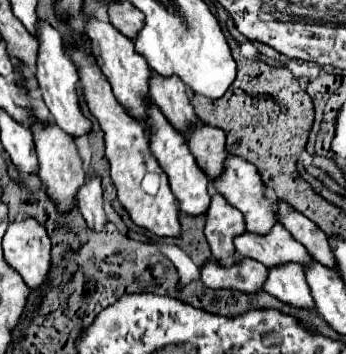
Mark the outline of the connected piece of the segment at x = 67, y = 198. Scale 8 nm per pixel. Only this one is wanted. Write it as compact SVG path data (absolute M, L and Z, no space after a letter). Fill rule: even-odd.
M33 119L31 131L35 135L35 147L37 147L37 157L39 157L39 177L41 177L43 185L47 187L47 193L51 193L53 201L57 205L61 205L65 211L69 211L77 203L75 191L79 189L79 183L83 183L83 179L85 179L83 163L81 163L81 157L75 149L73 137L67 135L53 121L51 123L41 123L41 121Z

